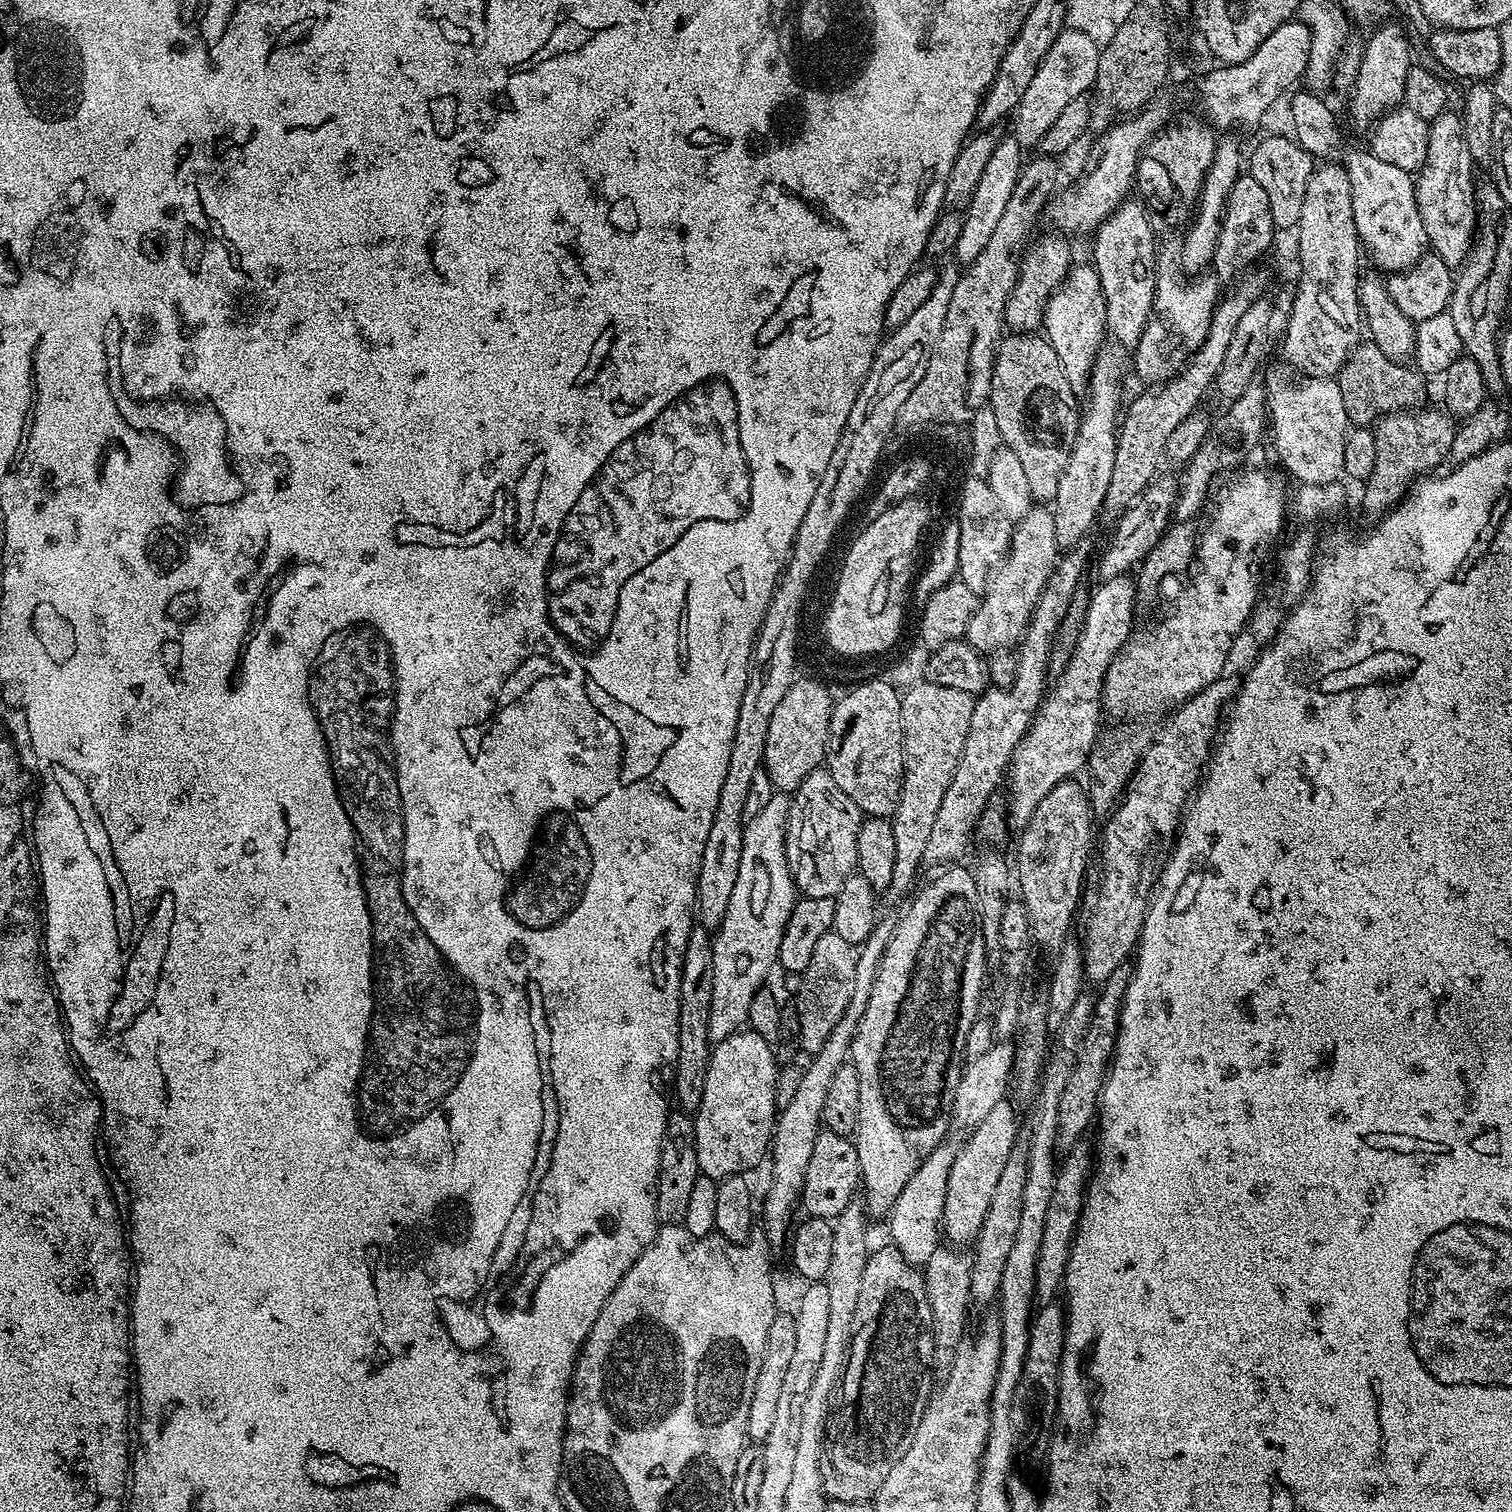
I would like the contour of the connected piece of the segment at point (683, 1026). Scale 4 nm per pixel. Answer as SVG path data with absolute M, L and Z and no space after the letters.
M693 926L686 942L686 954L680 971L680 1001L678 1002L678 1058L674 1069L674 1100L683 1111L692 1114L700 1107L702 1090L706 1086L706 1070L710 1055L708 1022L710 998L714 994L713 933L709 929Z

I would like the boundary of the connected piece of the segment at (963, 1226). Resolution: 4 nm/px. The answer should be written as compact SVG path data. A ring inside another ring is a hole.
M1005 1098L998 1106L990 1109L990 1114L982 1118L976 1127L967 1133L968 1141L959 1145L954 1166L950 1168L950 1182L946 1184L946 1206L942 1232L948 1236L953 1245L971 1245L975 1241L978 1230L982 1230L982 1218L986 1218L986 1210L990 1210L990 1198L998 1187L998 1177L1006 1167L1006 1158L1010 1158L1010 1150L1018 1143L1016 1136L1016 1112L1012 1109L1013 1101Z

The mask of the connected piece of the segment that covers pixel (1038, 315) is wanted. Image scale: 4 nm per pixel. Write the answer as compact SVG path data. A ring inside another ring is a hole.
M1048 236L1045 240L1035 240L1027 245L1023 253L1020 272L1016 275L1016 284L1012 288L1004 311L1005 325L1016 334L1032 334L1043 325L1048 299L1059 288L1074 263L1072 252L1062 237Z

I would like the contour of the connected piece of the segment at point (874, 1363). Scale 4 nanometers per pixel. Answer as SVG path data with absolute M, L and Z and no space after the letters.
M895 1246L880 1248L869 1255L866 1262L866 1270L862 1274L862 1290L858 1294L858 1310L854 1310L854 1326L852 1327L852 1343L848 1345L848 1354L842 1373L842 1379L838 1385L838 1403L831 1409L824 1435L824 1449L822 1450L822 1482L824 1483L825 1497L841 1500L842 1502L868 1502L875 1497L882 1482L886 1482L886 1474L894 1470L894 1462L910 1450L910 1442L918 1430L918 1422L922 1422L924 1408L934 1391L932 1384L932 1372L934 1373L934 1338L932 1337L932 1315L930 1314L930 1302L924 1285L924 1273L917 1265L906 1262L906 1258Z

